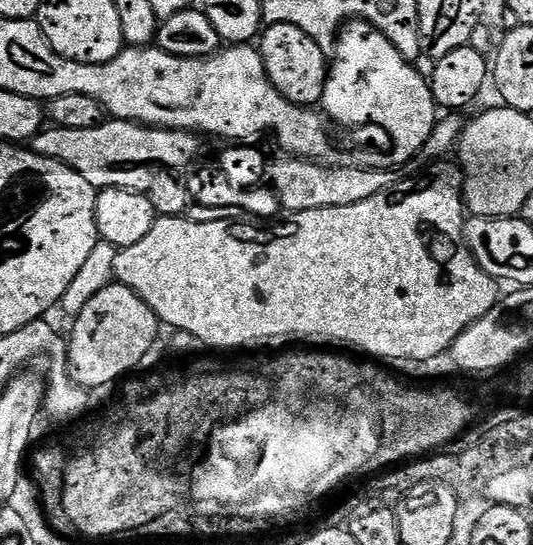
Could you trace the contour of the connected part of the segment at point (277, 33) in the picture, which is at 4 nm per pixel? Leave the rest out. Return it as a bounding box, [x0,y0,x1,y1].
[259,25,327,107]

